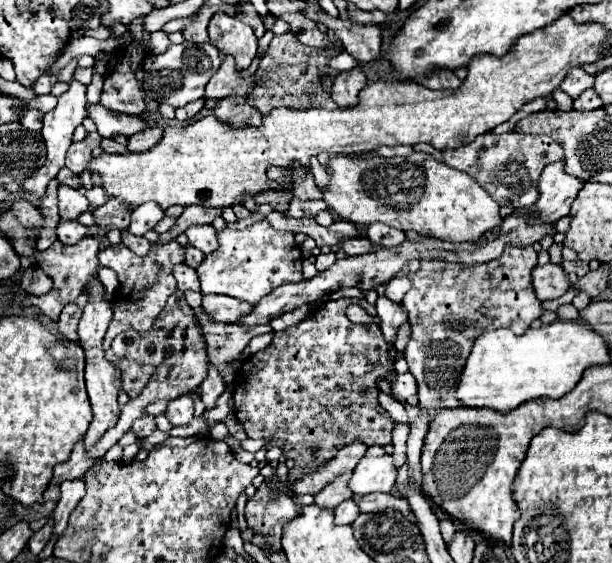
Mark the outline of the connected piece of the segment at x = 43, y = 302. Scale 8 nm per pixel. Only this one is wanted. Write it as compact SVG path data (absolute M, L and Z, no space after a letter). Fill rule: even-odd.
M86 236L82 238L78 244L72 244L72 246L66 246L66 244L60 244L58 240L44 252L38 252L34 250L34 256L36 256L36 266L44 270L44 274L54 282L54 288L44 294L44 296L30 296L30 306L36 306L44 316L48 316L50 320L58 320L58 314L60 310L64 308L64 304L76 300L82 292L86 292L86 286L88 282L94 278L94 274L98 272L98 250L100 250L100 242L92 236Z

